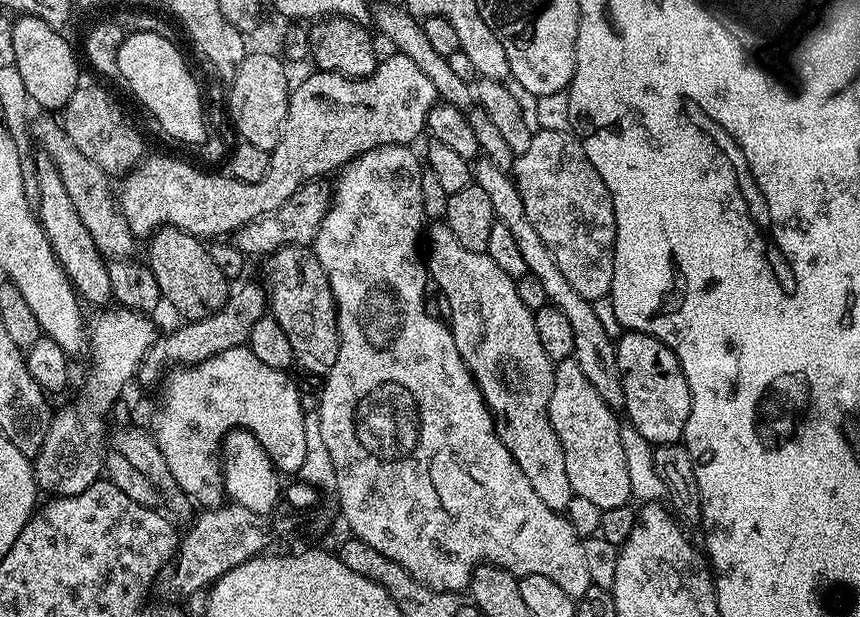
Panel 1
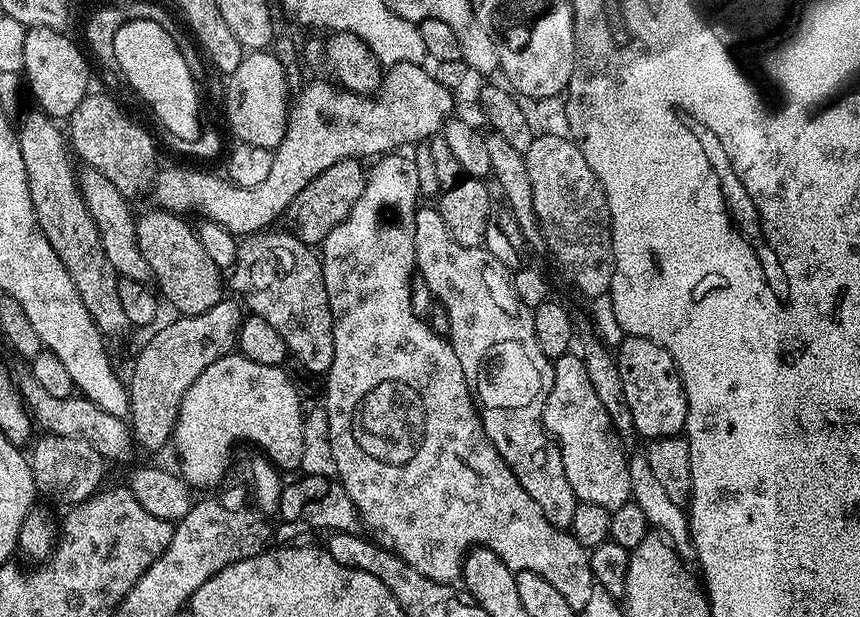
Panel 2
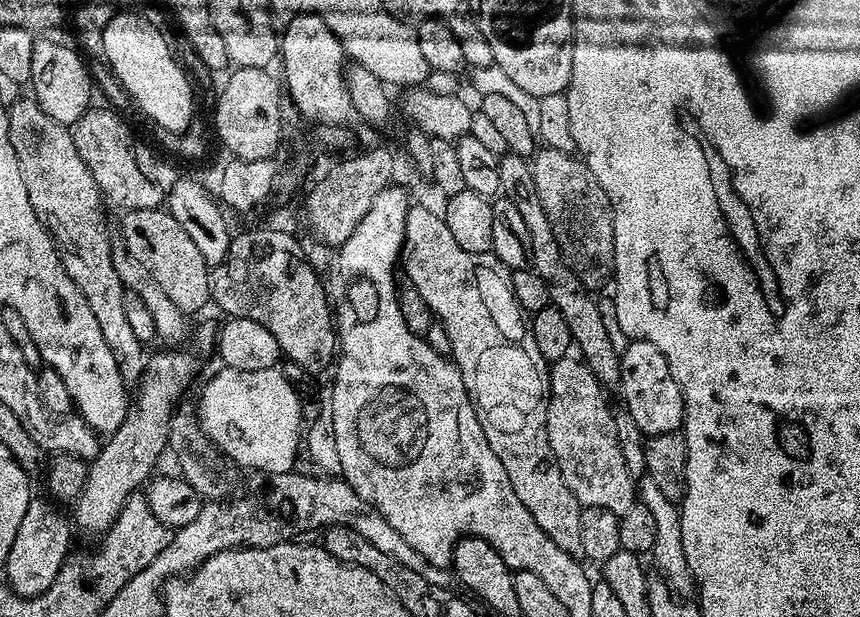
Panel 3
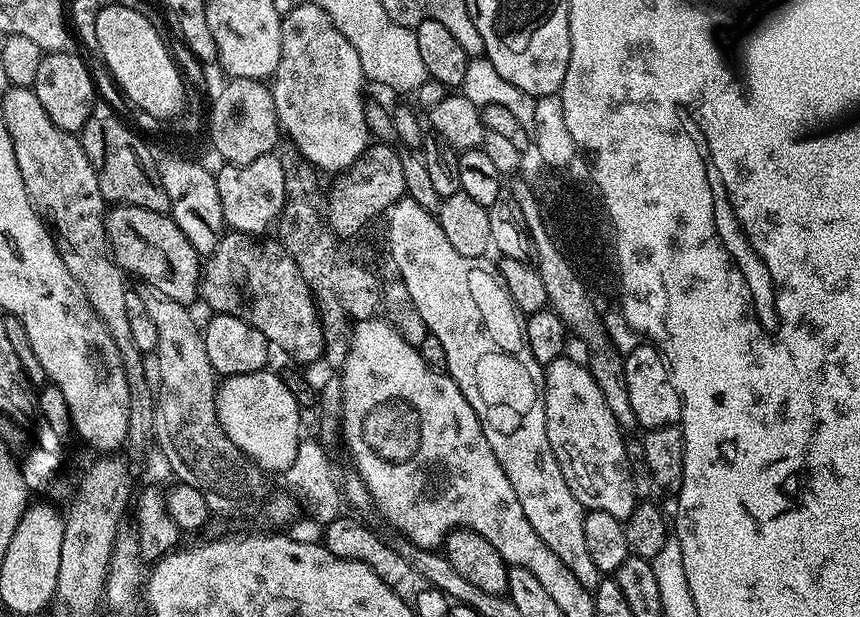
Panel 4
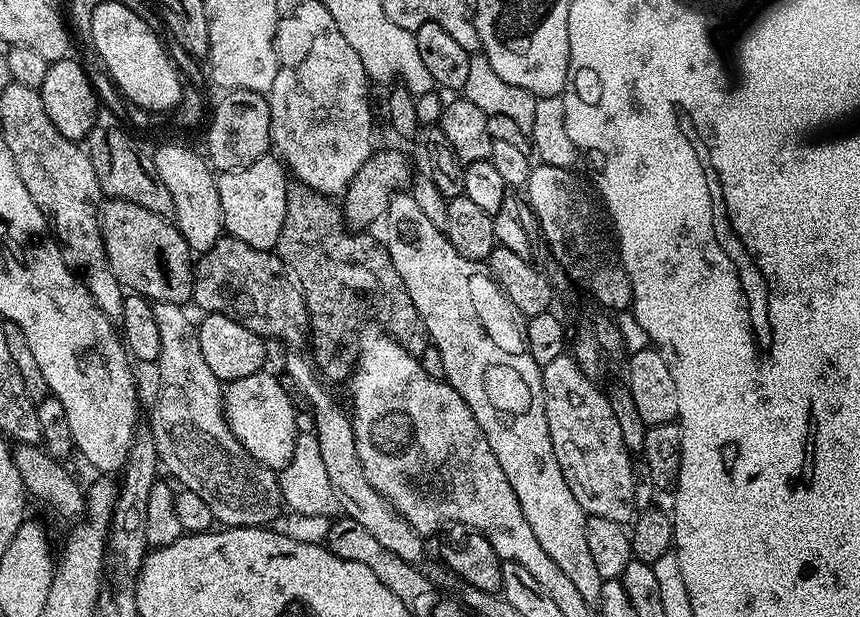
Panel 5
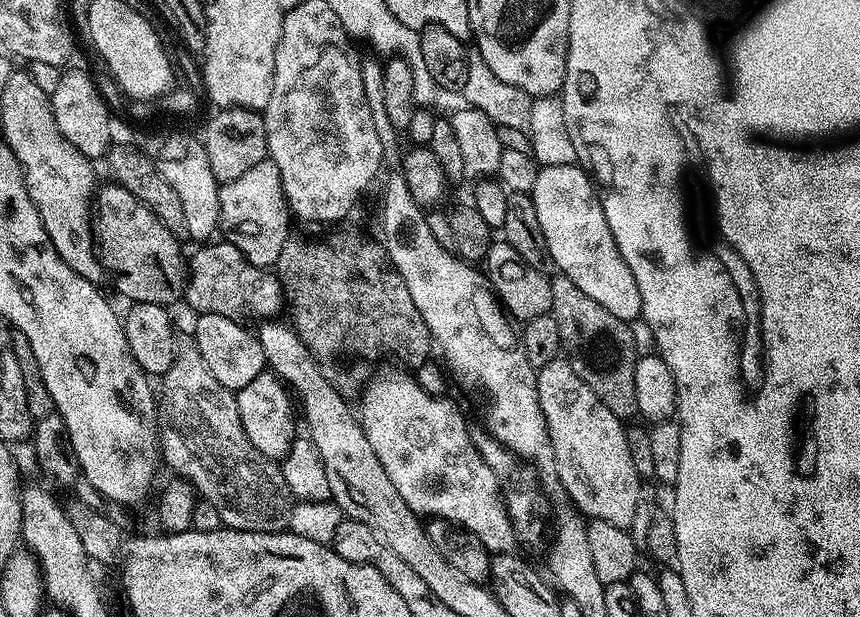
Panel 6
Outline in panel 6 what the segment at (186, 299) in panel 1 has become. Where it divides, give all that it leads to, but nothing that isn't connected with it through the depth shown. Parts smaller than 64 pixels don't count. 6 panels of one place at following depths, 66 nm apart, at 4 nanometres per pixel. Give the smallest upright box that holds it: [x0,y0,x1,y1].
[94,182,186,306]

